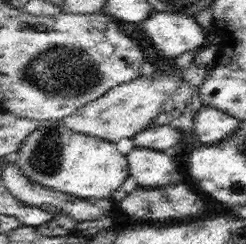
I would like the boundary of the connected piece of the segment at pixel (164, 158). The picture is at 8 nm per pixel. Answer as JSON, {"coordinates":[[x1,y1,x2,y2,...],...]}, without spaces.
{"coordinates":[[135,146,127,156,131,162,131,175,137,180,138,186,143,185,143,187,150,188,166,187,172,183,176,171,178,171,178,159,170,157,170,151]]}

